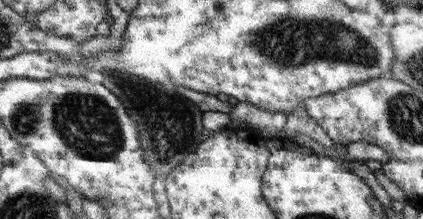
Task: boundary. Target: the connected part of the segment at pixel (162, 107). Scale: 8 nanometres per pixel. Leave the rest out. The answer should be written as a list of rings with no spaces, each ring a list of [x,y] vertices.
[[[115,72],[106,86],[121,98],[128,111],[137,121],[145,162],[149,163],[157,178],[170,174],[186,162],[206,138],[203,111],[189,98],[163,84],[151,83],[137,75]]]

